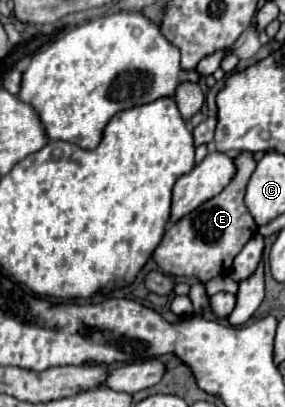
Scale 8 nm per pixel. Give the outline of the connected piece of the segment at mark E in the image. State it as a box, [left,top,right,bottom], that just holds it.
[154,152,256,282]

